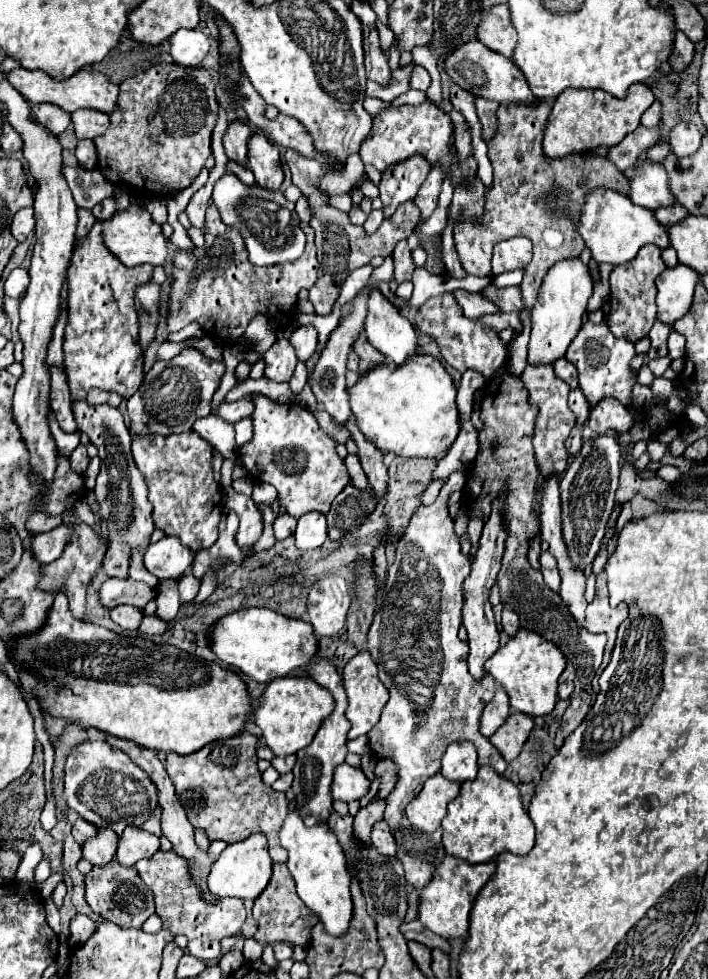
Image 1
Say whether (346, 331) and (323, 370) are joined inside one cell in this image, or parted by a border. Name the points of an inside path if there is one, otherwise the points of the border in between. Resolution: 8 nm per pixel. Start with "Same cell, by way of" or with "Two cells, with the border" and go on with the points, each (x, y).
Same cell, by way of (332, 350)

